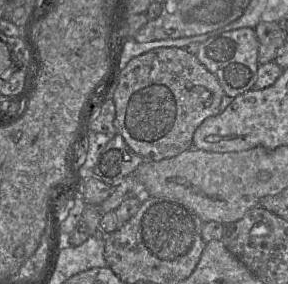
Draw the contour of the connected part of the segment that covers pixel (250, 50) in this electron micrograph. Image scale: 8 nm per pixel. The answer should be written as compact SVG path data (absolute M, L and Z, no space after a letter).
M245 27L223 32L200 43L196 57L217 77L225 95L235 98L253 89L259 66L258 50L259 43L254 29Z

